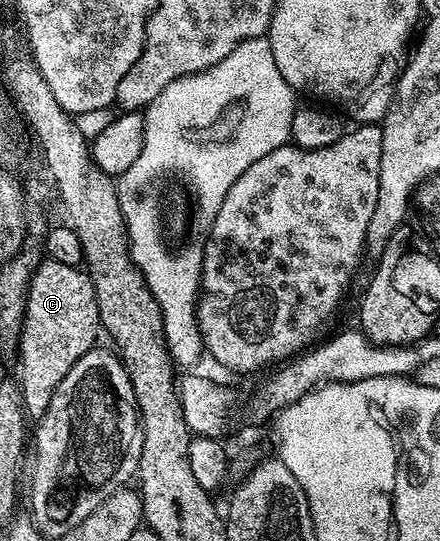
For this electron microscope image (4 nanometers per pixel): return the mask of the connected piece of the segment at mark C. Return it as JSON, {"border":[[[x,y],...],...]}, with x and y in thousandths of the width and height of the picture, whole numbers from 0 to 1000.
{"border":[[[107,477],[93,479],[73,505],[64,545],[55,551],[55,601],[45,612],[41,645],[41,712],[57,763],[89,765],[109,756],[132,706],[159,691],[177,662],[220,641],[218,619],[230,619],[230,614],[218,532],[198,501],[141,492],[141,484]]]}

